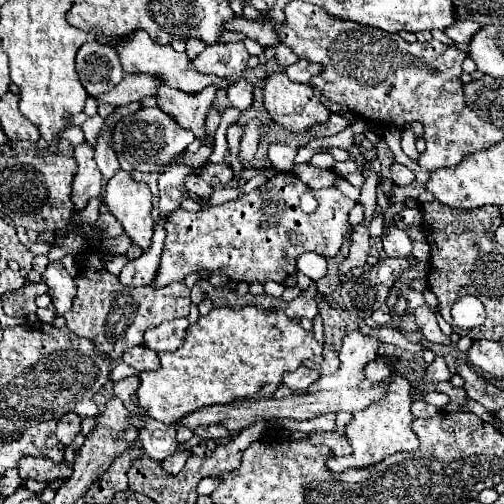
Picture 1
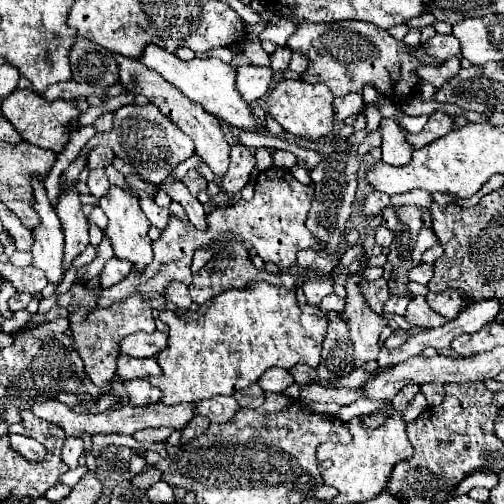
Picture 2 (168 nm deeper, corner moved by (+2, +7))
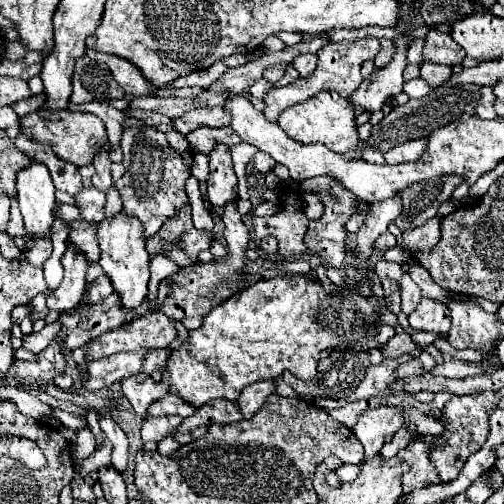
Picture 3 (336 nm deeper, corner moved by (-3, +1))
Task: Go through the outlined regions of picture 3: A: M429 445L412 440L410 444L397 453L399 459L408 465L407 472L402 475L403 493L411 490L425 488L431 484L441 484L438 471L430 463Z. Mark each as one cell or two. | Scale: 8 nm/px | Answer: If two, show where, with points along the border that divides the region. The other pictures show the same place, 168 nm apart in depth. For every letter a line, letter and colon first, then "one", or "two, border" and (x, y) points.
A: one

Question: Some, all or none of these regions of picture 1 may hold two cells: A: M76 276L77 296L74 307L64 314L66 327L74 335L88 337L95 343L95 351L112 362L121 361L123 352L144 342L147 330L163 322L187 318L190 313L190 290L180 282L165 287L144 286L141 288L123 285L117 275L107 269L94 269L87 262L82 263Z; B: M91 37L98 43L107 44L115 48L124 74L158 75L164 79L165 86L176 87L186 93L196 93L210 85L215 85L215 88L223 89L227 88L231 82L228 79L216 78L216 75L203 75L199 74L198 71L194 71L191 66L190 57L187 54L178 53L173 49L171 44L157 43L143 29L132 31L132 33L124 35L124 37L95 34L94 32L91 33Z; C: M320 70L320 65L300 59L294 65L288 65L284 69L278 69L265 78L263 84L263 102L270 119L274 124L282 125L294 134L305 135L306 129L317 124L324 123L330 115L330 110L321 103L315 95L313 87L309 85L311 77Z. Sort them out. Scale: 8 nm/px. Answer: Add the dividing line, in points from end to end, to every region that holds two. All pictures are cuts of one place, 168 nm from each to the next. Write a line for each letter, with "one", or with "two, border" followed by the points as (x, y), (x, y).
A: one
B: one
C: two, border (283, 69), (286, 76), (291, 80), (308, 84)

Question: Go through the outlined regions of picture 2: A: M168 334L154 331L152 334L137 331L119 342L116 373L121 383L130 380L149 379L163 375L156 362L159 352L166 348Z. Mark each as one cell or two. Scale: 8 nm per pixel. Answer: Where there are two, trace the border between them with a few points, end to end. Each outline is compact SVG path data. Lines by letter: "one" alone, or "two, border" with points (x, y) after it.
A: two, border (119, 354), (131, 355), (137, 358), (155, 357)

